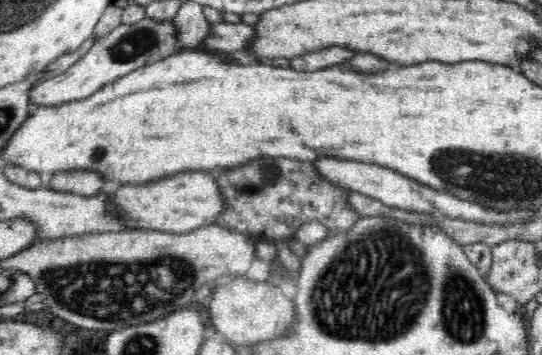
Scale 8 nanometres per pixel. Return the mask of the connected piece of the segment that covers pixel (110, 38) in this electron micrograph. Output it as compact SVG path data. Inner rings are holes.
M144 18L131 26L118 26L106 36L96 40L85 55L81 56L63 74L36 84L30 90L29 104L32 106L30 111L38 106L60 106L72 100L84 100L103 87L123 78L129 72L150 66L180 52L182 47L175 36L174 22L170 19L162 23Z

